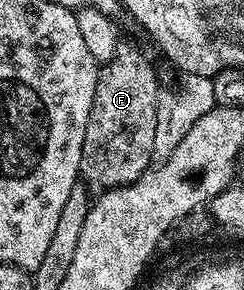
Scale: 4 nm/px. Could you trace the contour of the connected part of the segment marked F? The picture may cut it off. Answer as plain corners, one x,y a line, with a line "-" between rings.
118,44
114,58
99,69
80,159
81,181
94,194
136,181
145,169
151,167
156,108
160,97
155,68
132,44

